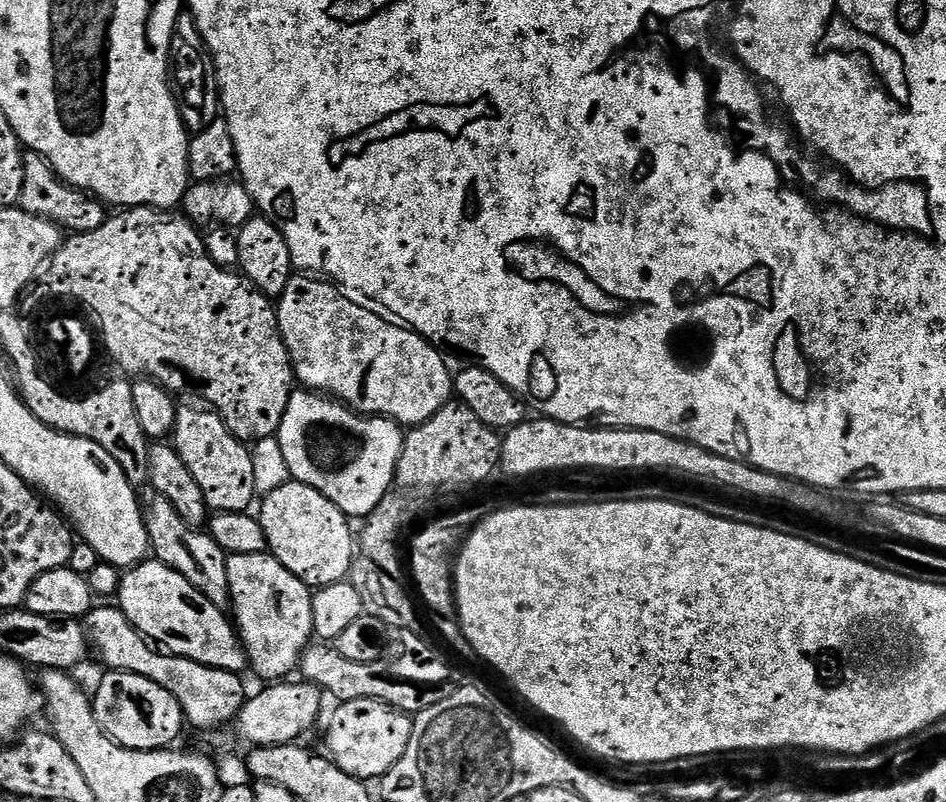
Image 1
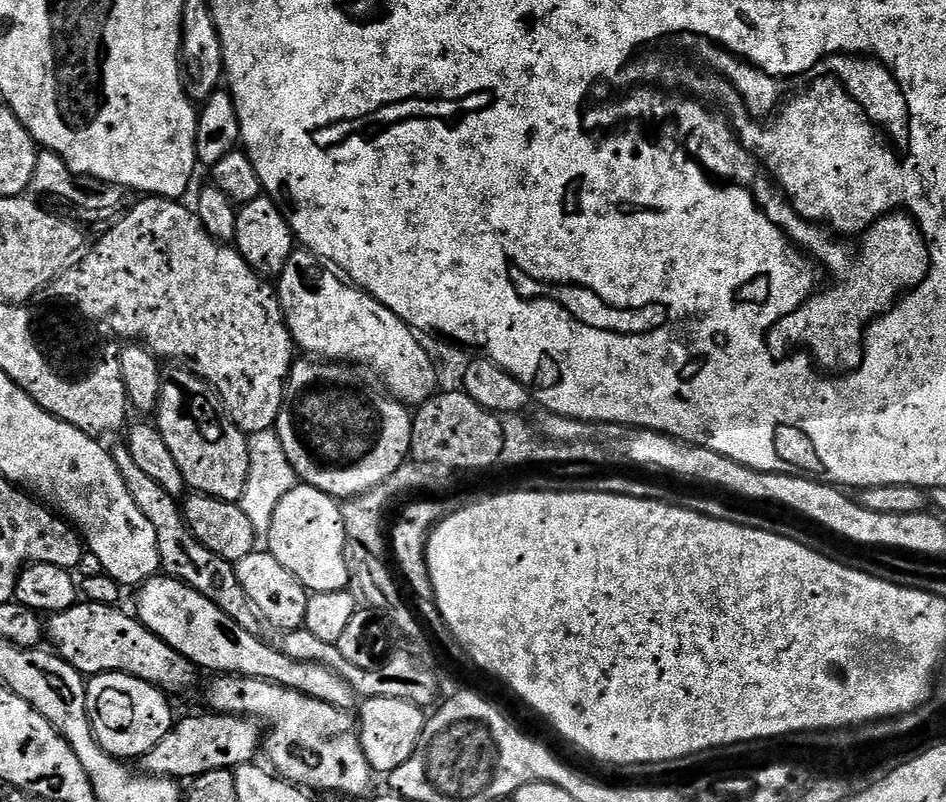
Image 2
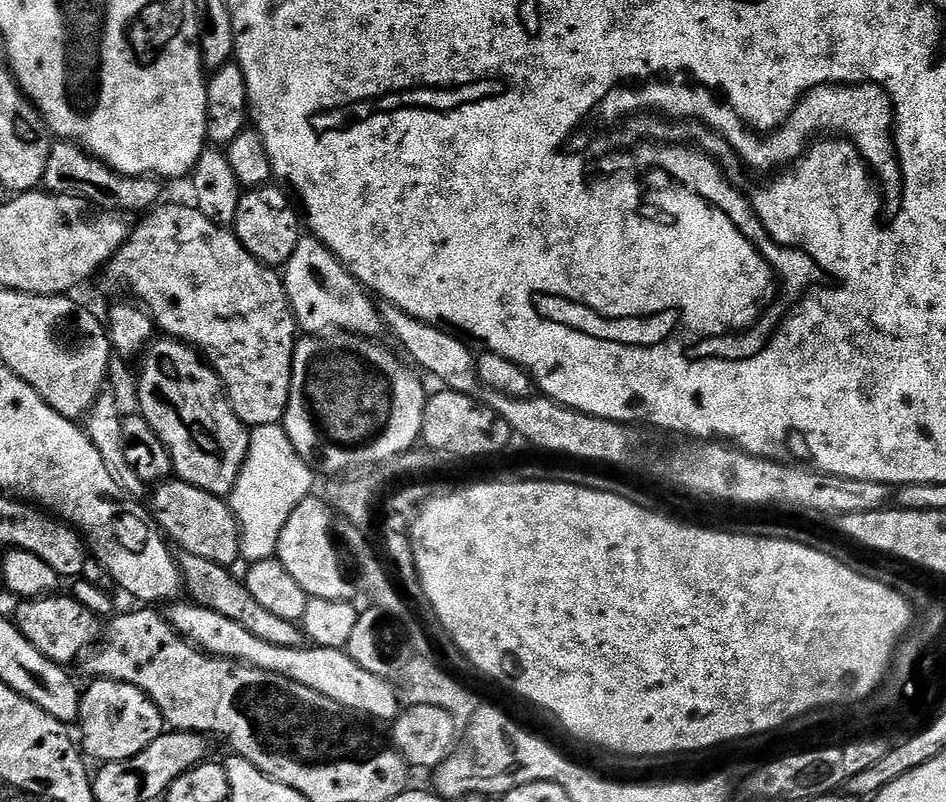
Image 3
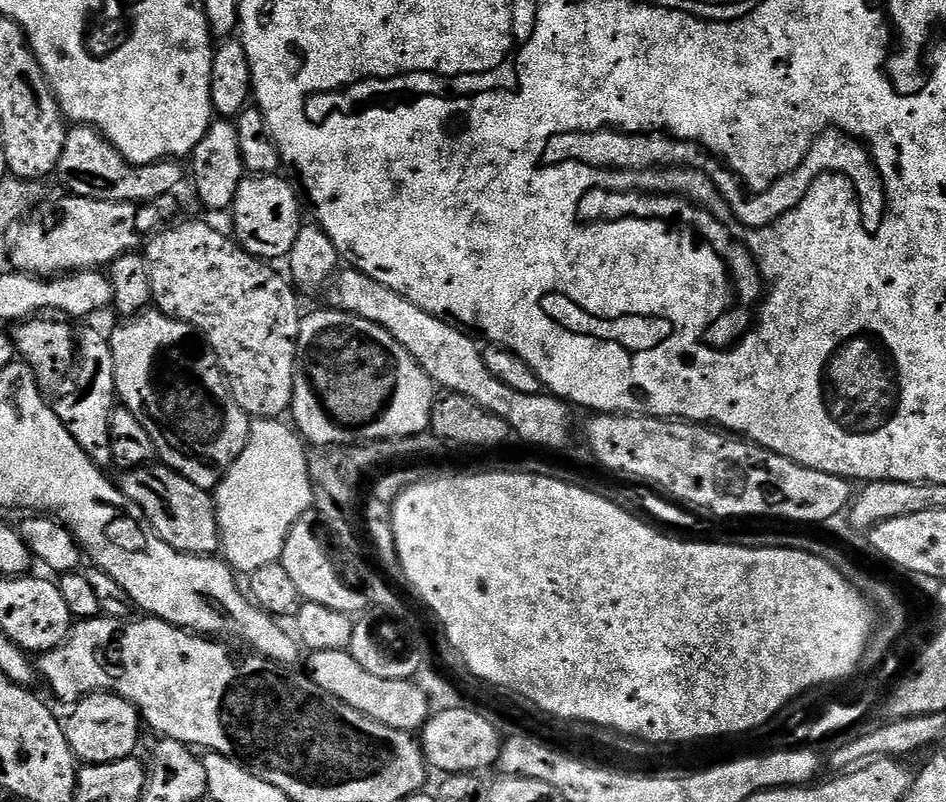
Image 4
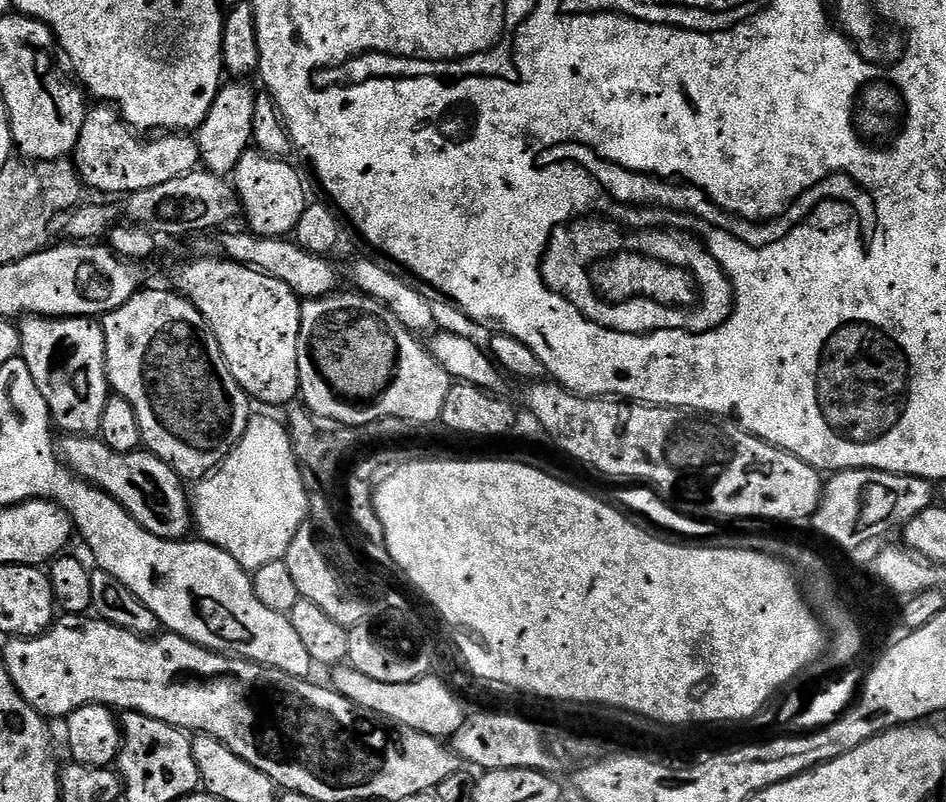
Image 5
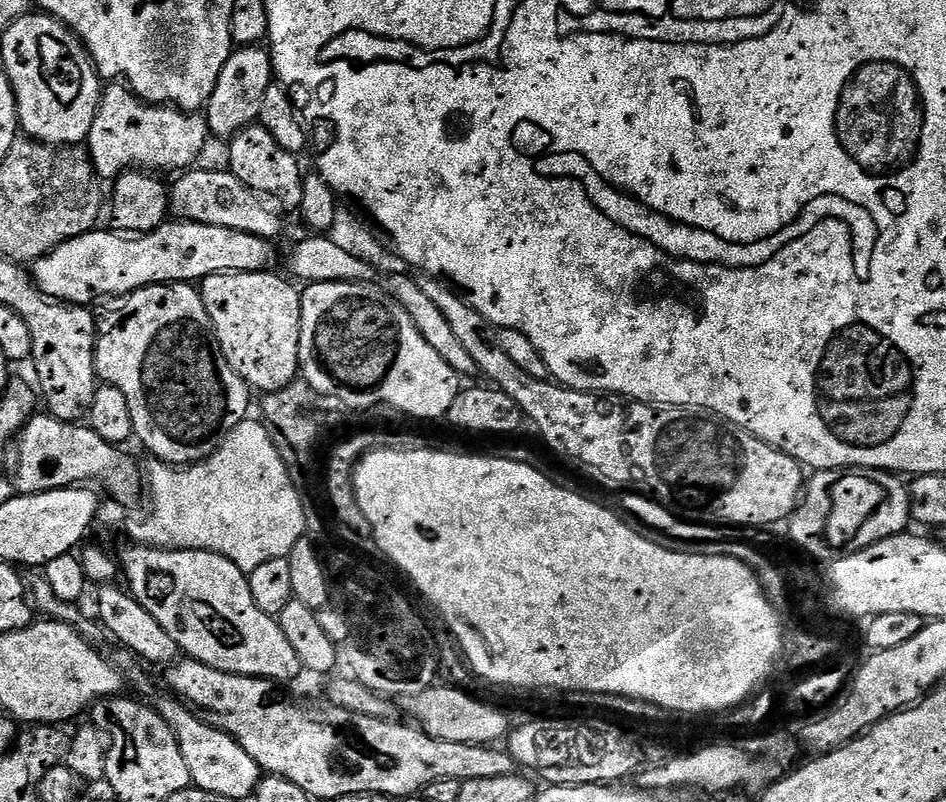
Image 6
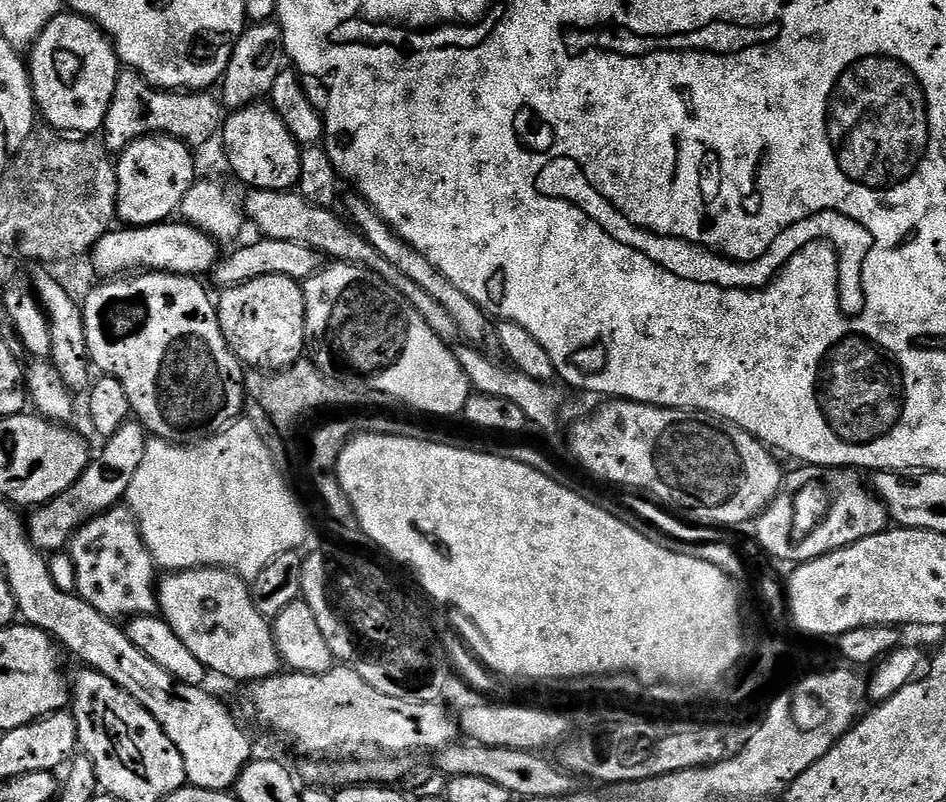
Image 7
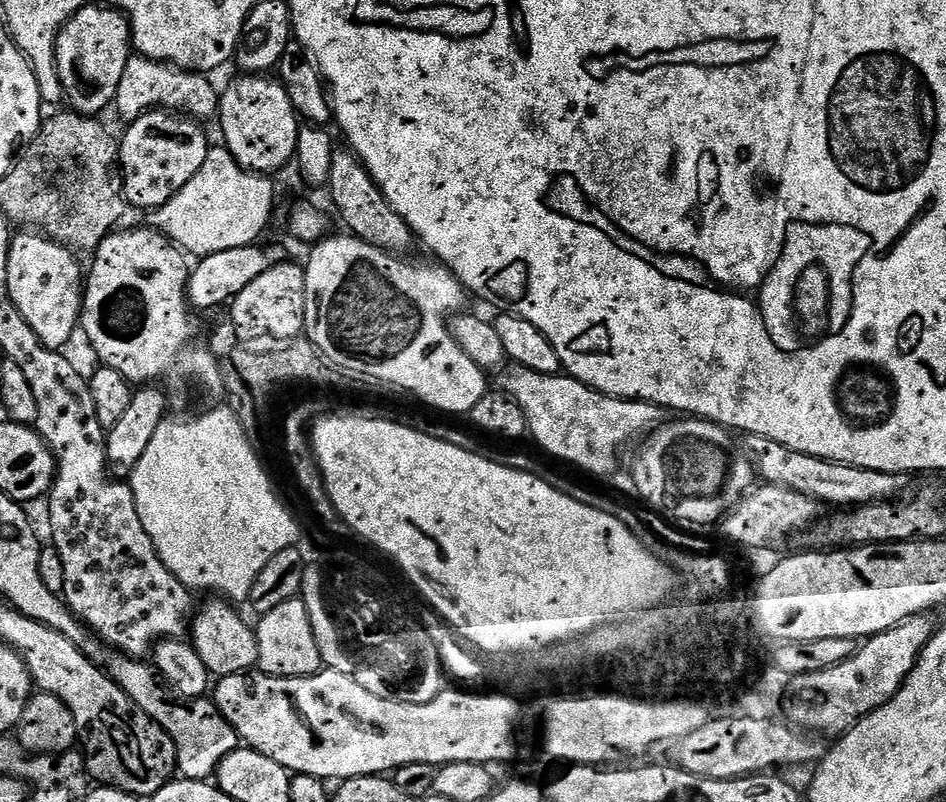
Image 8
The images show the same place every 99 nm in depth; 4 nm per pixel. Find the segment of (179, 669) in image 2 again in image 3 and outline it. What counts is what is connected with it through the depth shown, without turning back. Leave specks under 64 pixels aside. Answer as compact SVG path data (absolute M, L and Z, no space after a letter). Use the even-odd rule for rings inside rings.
M71 594L60 595L41 596L39 600L20 600L17 603L14 623L16 629L35 648L42 650L46 658L50 658L55 664L68 666L71 665L71 660L79 661L86 650L97 643L102 624L97 616L90 614L90 610L86 610L86 606L79 604Z

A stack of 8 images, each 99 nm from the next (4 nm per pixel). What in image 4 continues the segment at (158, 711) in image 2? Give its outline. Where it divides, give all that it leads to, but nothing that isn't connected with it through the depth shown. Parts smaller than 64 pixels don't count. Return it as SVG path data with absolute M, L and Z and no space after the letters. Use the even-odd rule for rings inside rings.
M93 692L92 695L84 697L75 705L76 708L69 714L64 724L64 733L68 739L68 745L72 755L77 761L84 764L109 764L115 760L125 760L137 750L136 743L140 740L140 728L142 729L142 717L140 711L130 702L126 702L121 696L115 696L113 692Z

